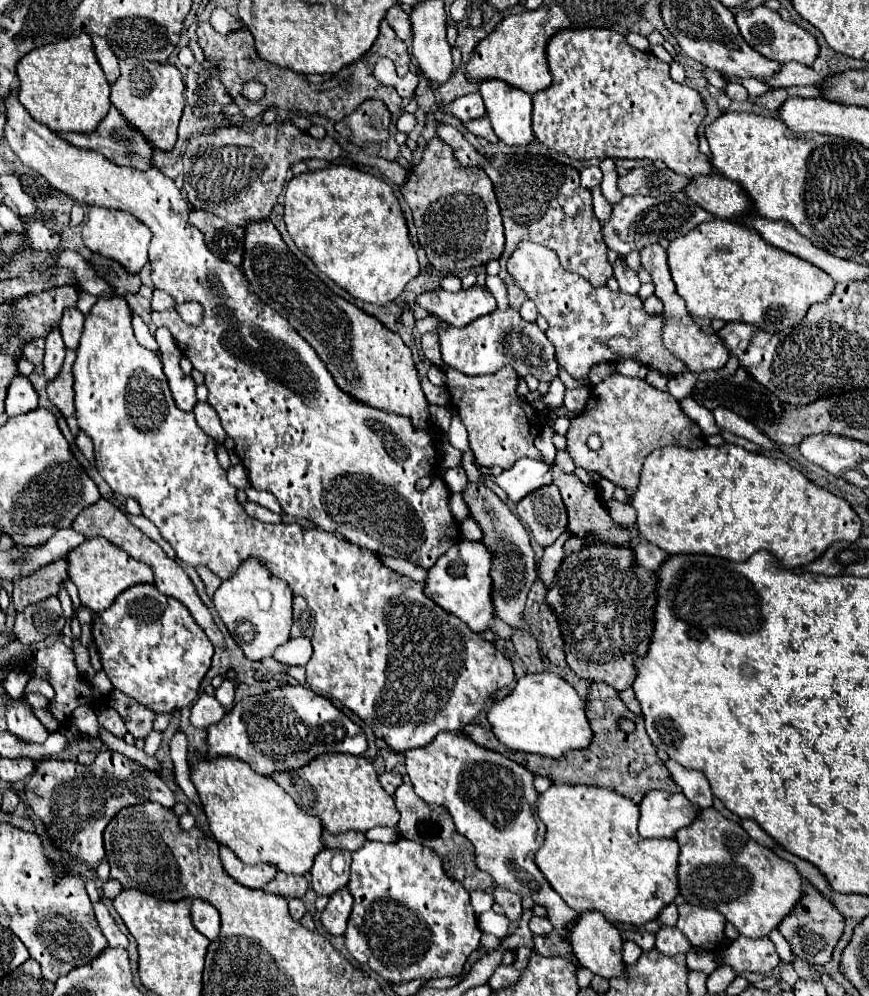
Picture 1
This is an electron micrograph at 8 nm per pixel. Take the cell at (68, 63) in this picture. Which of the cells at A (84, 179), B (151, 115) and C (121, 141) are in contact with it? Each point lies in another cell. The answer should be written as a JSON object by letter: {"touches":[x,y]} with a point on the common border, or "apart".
{"A":{"touches":[32,116]},"B":{"touches":[109,94]},"C":{"touches":[86,132]}}

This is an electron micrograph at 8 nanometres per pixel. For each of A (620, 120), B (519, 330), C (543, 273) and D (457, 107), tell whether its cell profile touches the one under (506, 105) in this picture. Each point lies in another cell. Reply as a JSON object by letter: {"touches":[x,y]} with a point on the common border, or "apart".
{"A":{"touches":[531,118]},"B":"apart","C":"apart","D":{"touches":[483,103]}}

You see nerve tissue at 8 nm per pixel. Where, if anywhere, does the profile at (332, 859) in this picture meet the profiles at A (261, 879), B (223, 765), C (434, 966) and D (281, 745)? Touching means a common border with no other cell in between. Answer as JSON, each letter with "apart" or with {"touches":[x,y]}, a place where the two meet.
{"A":"apart","B":{"touches":[314,858]},"C":{"touches":[349,869]},"D":"apart"}

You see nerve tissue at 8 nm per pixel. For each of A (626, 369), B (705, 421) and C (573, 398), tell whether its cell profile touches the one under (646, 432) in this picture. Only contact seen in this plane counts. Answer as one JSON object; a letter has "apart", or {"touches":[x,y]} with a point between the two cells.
{"A":{"touches":[630,376]},"B":{"touches":[691,419]},"C":{"touches":[586,403]}}

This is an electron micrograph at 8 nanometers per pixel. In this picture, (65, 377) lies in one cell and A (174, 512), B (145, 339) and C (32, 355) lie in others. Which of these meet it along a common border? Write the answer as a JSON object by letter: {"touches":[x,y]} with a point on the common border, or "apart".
{"A":{"touches":[73,391]},"B":"apart","C":"apart"}

